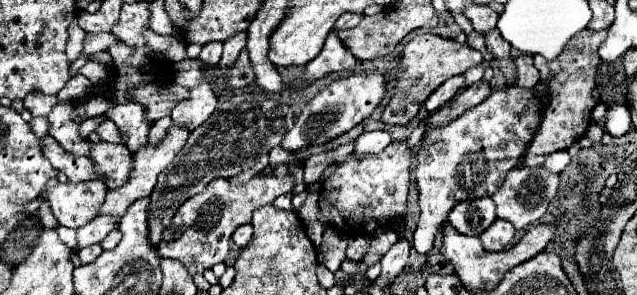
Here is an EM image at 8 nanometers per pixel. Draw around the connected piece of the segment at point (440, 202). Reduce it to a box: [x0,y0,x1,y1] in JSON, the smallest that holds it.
[412,85,542,253]

